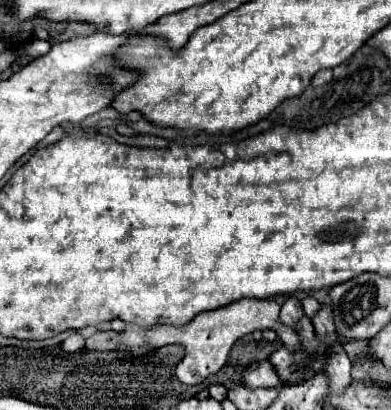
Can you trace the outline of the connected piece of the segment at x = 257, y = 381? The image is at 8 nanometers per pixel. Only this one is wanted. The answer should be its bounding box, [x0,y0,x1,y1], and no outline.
[244,360,280,388]

